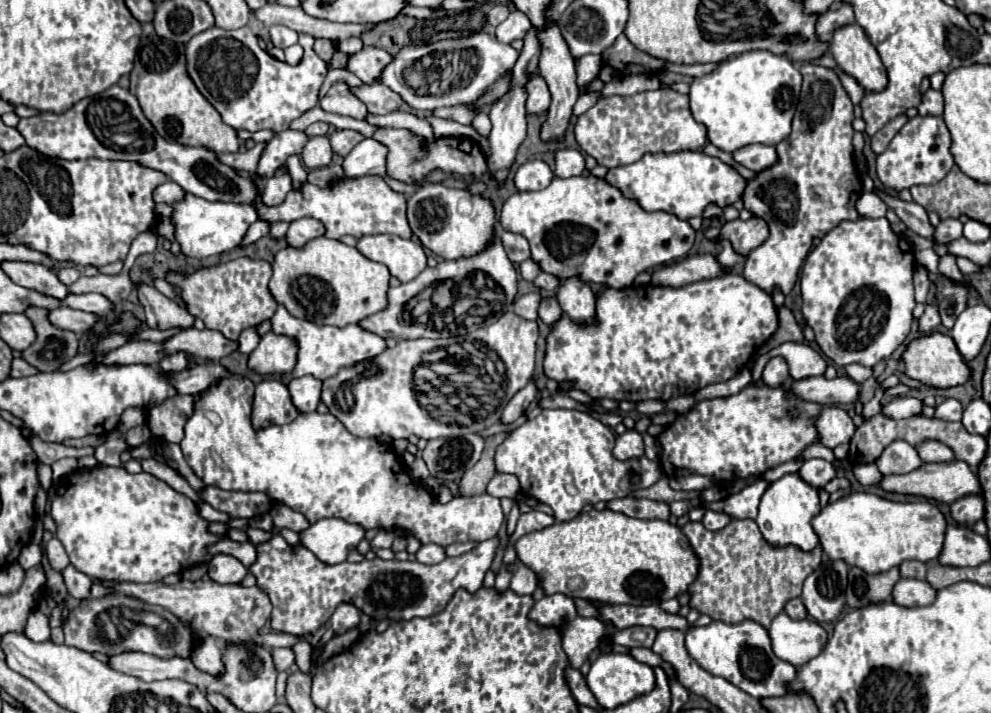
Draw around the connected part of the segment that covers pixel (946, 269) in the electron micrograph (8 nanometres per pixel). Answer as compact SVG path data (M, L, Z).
M941 256L939 272L941 272L941 276L945 276L945 278L949 278L949 280L953 280L953 282L959 282L959 284L963 284L963 286L969 286L969 282L965 280L965 276L963 276L961 270L957 268L953 256Z

